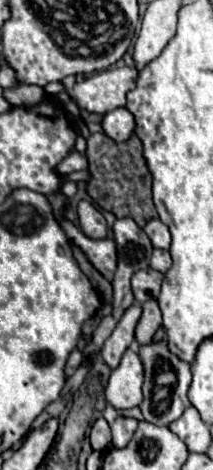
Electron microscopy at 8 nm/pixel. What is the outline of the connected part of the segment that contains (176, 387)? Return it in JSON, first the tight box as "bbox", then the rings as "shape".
{"bbox":[137,338,191,426],"shape":[[[165,338],[151,340],[145,346],[139,344],[137,354],[145,368],[145,382],[143,382],[145,400],[141,402],[139,408],[147,422],[157,426],[167,426],[173,420],[177,420],[185,412],[185,408],[191,406],[187,398],[187,388],[191,382],[191,366],[187,362],[181,362],[173,352],[169,352],[169,348],[165,346]]]}

